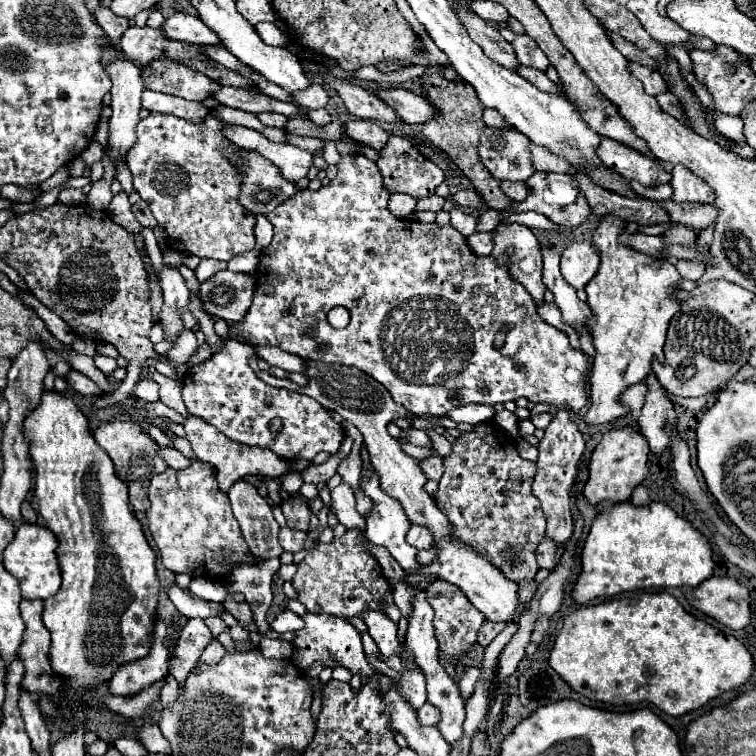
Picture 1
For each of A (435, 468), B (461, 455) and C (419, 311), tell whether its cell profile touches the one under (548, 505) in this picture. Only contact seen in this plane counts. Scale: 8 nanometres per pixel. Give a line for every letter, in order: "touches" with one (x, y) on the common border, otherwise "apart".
A: apart
B: touches (538, 499)
C: touches (567, 410)

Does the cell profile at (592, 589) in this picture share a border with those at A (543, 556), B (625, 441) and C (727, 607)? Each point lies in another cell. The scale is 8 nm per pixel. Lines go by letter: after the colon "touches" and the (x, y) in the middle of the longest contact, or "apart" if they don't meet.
A: apart
B: touches (621, 501)
C: touches (698, 584)

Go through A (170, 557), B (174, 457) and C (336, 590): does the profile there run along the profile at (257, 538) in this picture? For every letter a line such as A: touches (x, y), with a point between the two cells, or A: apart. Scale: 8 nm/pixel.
A: touches (240, 529)
B: apart
C: apart

